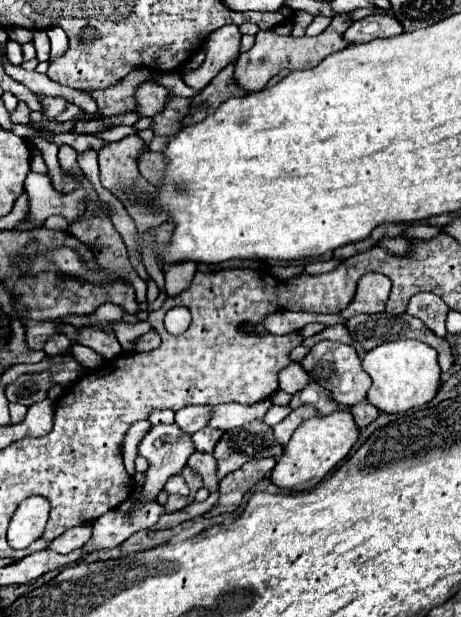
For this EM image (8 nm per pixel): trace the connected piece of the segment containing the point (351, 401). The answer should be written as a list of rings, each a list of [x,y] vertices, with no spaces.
[[[320,341],[310,349],[310,353],[300,361],[300,365],[302,365],[302,369],[306,369],[306,373],[310,375],[312,381],[316,381],[324,389],[328,389],[338,403],[348,405],[348,407],[360,403],[366,397],[366,391],[370,389],[370,383],[372,383],[370,375],[364,373],[362,365],[360,365],[360,357],[358,357],[356,349],[346,343]]]

